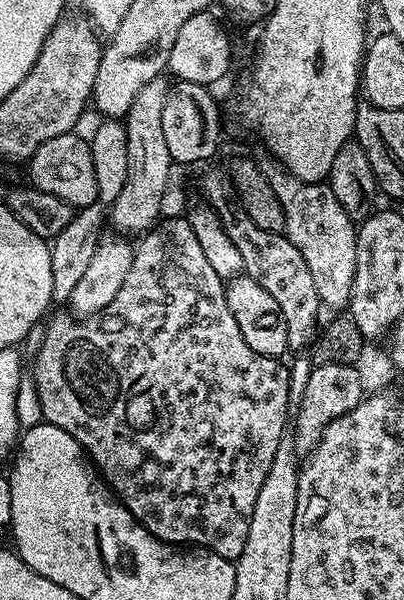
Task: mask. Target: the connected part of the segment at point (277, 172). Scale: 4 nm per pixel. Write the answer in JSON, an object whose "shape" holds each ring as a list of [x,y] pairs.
{"shape":[[[262,153],[256,159],[260,173],[272,185],[272,193],[280,200],[286,222],[285,236],[300,249],[300,257],[308,264],[312,272],[312,281],[316,281],[318,302],[323,308],[349,308],[352,293],[352,277],[356,271],[356,230],[355,220],[344,213],[344,205],[336,201],[336,193],[325,182],[309,183],[290,174],[281,163],[269,154]]]}

